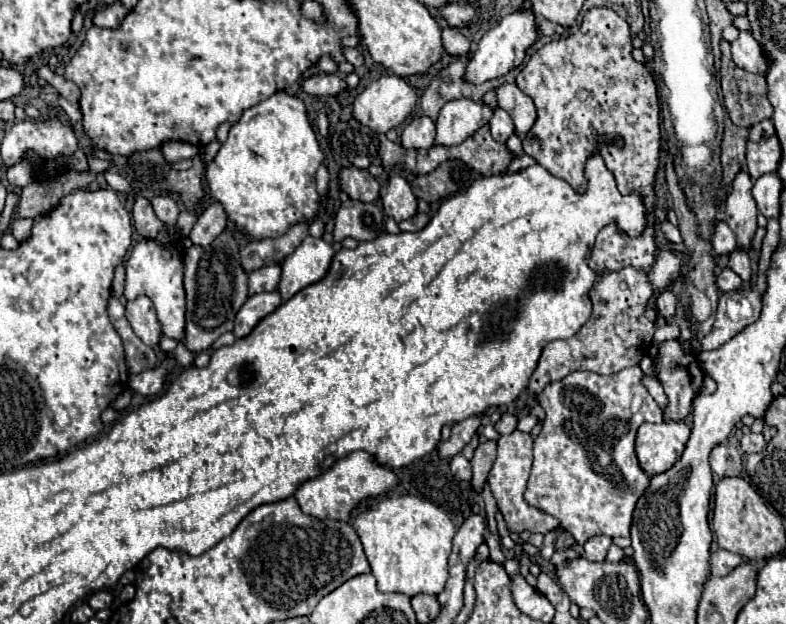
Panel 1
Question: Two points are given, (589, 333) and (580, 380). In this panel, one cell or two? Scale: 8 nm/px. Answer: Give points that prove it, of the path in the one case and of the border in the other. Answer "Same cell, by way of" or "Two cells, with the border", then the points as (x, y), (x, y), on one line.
Two cells, with the border (542, 391), (548, 384), (562, 380), (564, 376), (576, 370), (587, 370), (603, 375), (615, 374), (623, 370)

